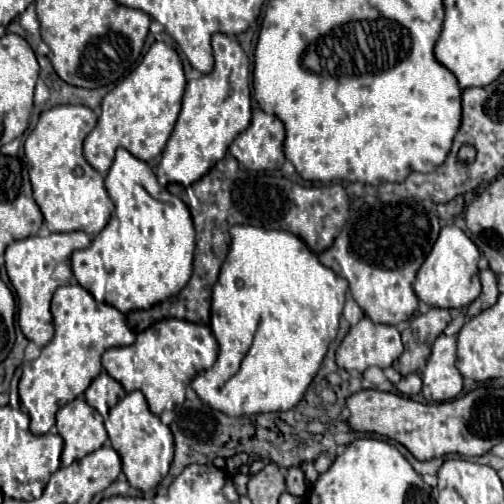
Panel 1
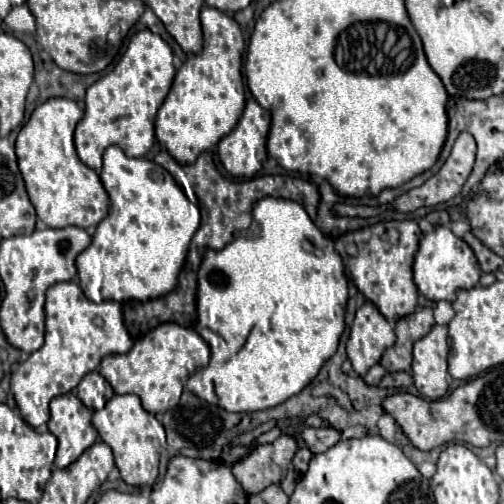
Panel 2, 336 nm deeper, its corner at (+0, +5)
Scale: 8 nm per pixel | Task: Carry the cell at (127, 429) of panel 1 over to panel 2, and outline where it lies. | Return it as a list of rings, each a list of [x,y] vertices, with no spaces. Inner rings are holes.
[[[114,395],[102,411],[94,413],[92,425],[96,427],[100,439],[112,447],[116,467],[128,485],[154,485],[166,435],[162,423],[158,423],[158,419],[142,407],[138,395]]]

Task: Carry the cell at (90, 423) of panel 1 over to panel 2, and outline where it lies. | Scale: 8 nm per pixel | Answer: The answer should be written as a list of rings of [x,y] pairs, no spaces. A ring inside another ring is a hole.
[[[74,393],[52,399],[48,429],[58,439],[58,453],[54,461],[56,467],[68,467],[98,437],[92,425],[92,411]]]

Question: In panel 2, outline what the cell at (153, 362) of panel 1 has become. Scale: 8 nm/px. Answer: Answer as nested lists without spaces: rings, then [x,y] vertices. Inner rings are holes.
[[[161,323],[135,340],[126,355],[108,355],[100,363],[100,373],[116,393],[134,393],[142,399],[142,407],[150,413],[168,411],[180,401],[184,383],[196,371],[208,365],[210,348],[190,327],[178,323]]]

